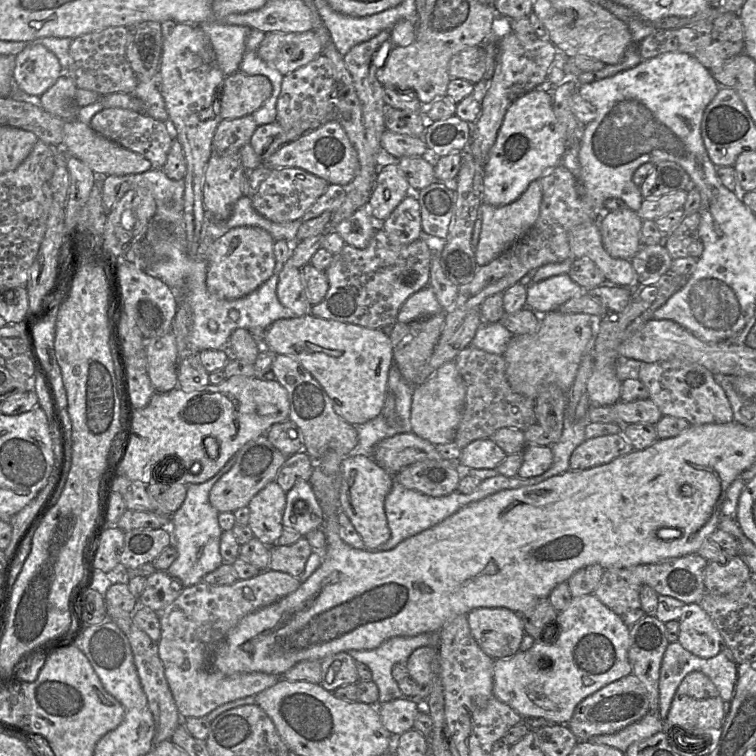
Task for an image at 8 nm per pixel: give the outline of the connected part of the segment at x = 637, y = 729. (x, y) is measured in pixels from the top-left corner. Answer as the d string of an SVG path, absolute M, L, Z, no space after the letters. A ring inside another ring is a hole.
M648 712L640 720L616 733L595 736L589 741L595 744L611 746L626 753L631 744L650 738L661 731L664 731L664 720L659 718L658 713Z

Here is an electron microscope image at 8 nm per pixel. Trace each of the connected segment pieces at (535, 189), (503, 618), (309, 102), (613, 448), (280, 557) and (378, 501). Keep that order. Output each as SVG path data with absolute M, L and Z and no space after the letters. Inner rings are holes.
M539 179L532 181L523 194L510 204L492 206L483 202L479 207L482 219L480 239L474 251L477 264L479 266L488 264L524 237L539 218L541 202L542 190Z
M480 607L467 614L473 638L488 656L505 659L519 651L525 635L519 615L504 607Z
M322 54L305 66L283 77L281 92L277 101L276 121L285 132L286 143L297 140L327 122L326 116L333 114L335 107L335 99L331 97L334 83L331 62Z
M623 434L586 439L571 454L569 470L584 470L606 464L633 450Z
M305 537L292 545L270 547L269 569L290 574L299 578L313 548Z
M360 452L350 454L341 462L339 510L348 516L368 550L377 550L390 538L384 501L392 488L393 478L375 460Z

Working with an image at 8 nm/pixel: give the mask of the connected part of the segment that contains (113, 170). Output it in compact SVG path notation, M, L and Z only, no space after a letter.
M66 121L64 125L64 141L62 148L67 155L74 156L84 162L100 177L108 175L126 176L144 173L152 169L152 164L143 156L123 148L117 143L97 134L89 125L80 121Z

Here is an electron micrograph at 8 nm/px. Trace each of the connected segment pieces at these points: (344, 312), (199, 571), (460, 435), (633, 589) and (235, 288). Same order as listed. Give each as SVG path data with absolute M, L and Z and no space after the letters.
M377 223L377 230L369 245L358 249L345 244L340 252L333 256L325 270L328 280L328 291L324 299L311 308L311 315L338 322L359 325L369 329L380 329L393 326L401 306L415 292L429 285L432 251L421 238L406 245L393 245L385 231Z
M235 454L226 465L211 479L199 484L187 485L187 495L181 507L170 518L170 531L178 557L168 568L167 573L181 581L184 588L195 585L224 562L220 554L220 540L223 531L218 523L219 512L210 504L209 494L214 484L235 464Z
M469 345L457 355L454 362L466 388L465 405L454 437L460 449L472 441L490 438L500 428L511 427L525 431L537 423L535 400L512 390L506 377L503 355Z
M689 554L654 564L605 569L593 595L631 627L646 615L640 603L640 589L644 585L650 586L659 596L669 596L685 604L699 603L705 594L704 571L707 563L700 555Z
M236 227L217 236L208 260L206 287L209 293L220 299L234 300L259 288L277 273L274 244L272 236L259 227Z

